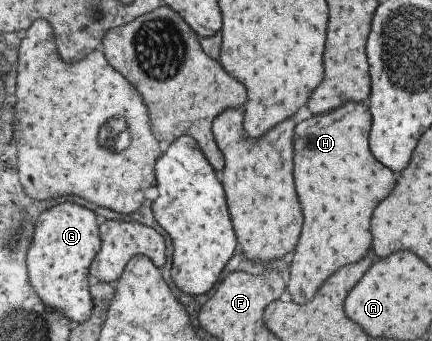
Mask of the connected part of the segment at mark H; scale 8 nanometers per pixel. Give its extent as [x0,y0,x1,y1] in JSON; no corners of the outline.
[287,102,395,304]

